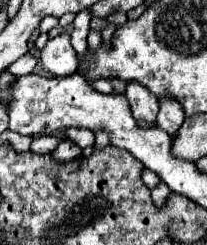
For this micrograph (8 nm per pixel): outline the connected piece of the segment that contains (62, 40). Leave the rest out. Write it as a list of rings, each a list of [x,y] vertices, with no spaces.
[[[61,33],[55,39],[47,41],[47,45],[41,49],[41,63],[43,69],[57,77],[71,75],[77,71],[77,53],[71,47],[67,33]]]

